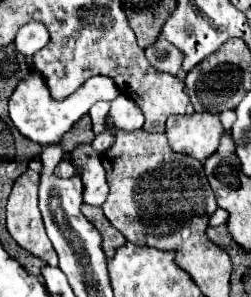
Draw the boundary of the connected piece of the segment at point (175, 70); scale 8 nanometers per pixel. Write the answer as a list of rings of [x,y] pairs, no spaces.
[[[158,39],[154,45],[150,45],[146,49],[146,57],[156,69],[172,73],[176,77],[180,75],[180,61],[182,61],[180,57],[182,57],[182,53],[174,45],[170,45],[168,41]]]

